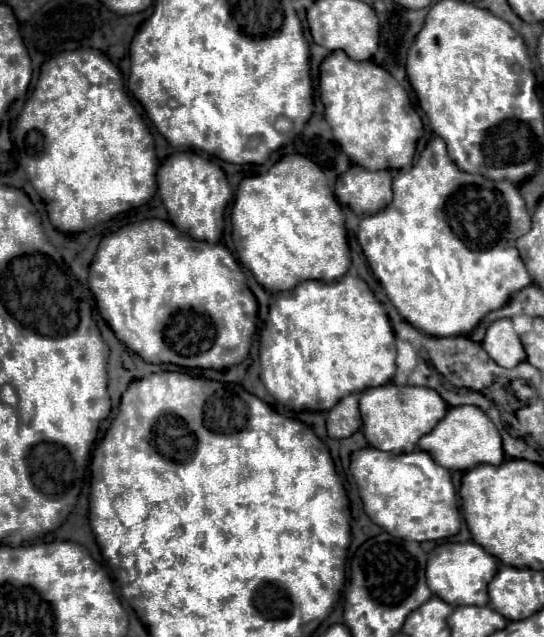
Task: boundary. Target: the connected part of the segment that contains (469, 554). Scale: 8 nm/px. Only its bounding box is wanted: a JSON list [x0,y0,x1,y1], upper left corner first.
[427,542,497,604]

